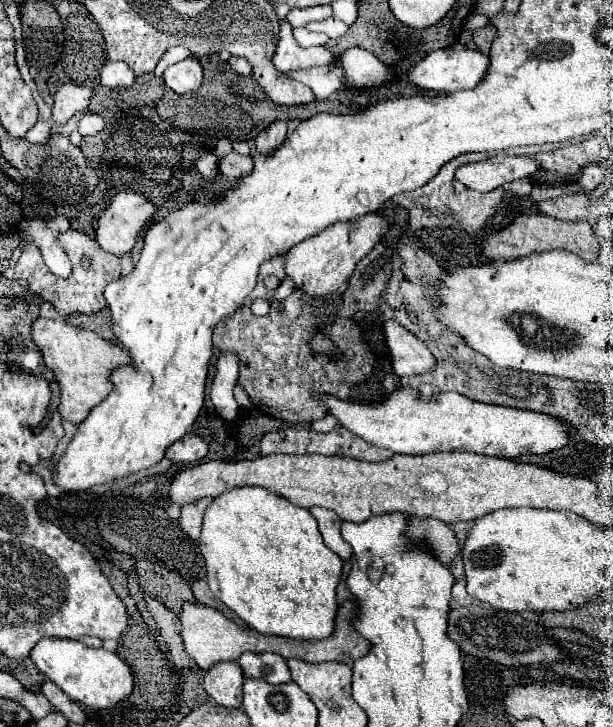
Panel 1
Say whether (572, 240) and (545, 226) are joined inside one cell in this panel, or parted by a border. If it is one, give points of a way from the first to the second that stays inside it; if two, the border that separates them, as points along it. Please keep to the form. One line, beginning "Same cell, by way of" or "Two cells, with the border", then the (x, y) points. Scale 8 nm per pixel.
Same cell, by way of (561, 226)

